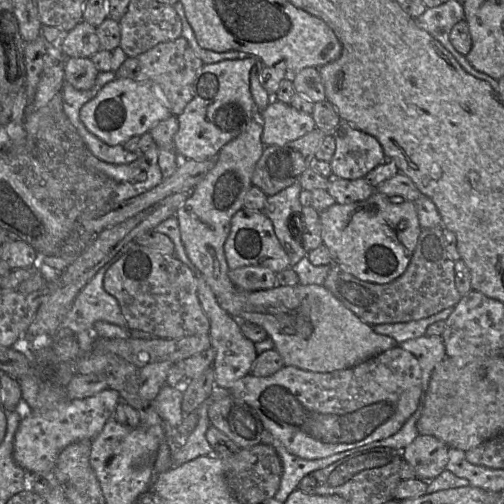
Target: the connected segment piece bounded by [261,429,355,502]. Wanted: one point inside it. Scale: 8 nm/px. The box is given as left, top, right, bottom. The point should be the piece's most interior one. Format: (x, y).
(294, 468)

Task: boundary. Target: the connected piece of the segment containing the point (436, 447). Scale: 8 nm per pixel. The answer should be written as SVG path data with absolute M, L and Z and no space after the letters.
M418 434L401 452L415 470L418 479L431 481L446 470L449 447L430 435Z

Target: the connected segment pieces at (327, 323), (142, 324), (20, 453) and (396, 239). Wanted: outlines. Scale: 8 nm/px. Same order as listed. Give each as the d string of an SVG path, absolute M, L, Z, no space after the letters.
M259 111L245 129L219 151L213 168L192 188L187 200L175 213L189 259L230 316L266 330L286 366L321 373L334 372L354 367L396 347L396 340L376 333L371 325L346 308L323 285L298 283L247 291L235 286L229 278L224 243L230 233L233 215L244 207L244 198L253 185L254 169L265 147L263 125L258 116Z
M136 245L108 268L103 287L117 299L130 330L141 330L160 339L209 334L210 322L198 299L197 277L175 255L165 255L152 248Z
M105 389L97 394L82 399L68 399L48 410L28 410L24 413L13 440L13 459L27 474L53 471L60 452L68 445L81 441L93 440L113 417L118 403L122 401L116 390Z
M374 192L366 200L335 203L319 213L321 237L332 258L332 264L354 277L385 284L401 276L407 269L421 232L414 201L390 200Z

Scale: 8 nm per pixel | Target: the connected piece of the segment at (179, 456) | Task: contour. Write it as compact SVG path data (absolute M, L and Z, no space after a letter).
M215 386L212 394L196 409L197 425L189 435L184 437L181 445L174 451L172 456L173 466L180 466L197 457L213 454L214 449L206 439L206 432L211 425L208 408L214 400L224 395L230 395L229 391Z

